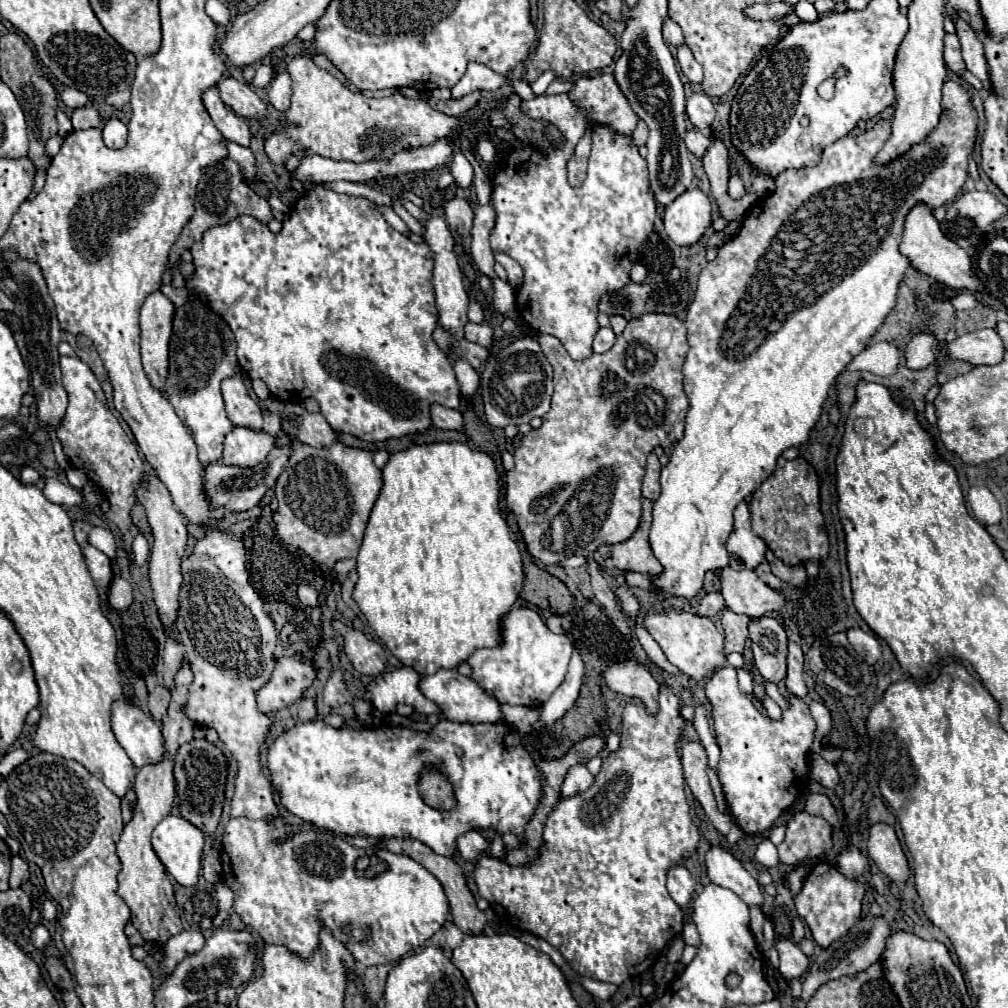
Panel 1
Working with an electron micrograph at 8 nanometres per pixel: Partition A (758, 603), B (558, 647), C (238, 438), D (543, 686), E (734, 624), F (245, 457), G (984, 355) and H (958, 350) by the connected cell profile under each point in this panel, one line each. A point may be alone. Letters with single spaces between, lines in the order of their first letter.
A
B D
C F
E
G H

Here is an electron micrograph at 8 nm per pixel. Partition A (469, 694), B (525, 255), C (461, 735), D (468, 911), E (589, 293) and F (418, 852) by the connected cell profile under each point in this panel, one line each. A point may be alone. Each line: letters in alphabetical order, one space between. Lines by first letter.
A
B E
C
D F

